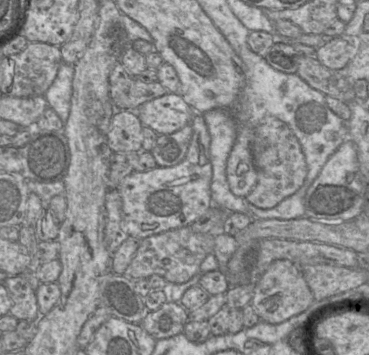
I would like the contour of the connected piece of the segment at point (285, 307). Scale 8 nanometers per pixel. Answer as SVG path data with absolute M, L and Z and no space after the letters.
M279 259L273 261L265 272L255 279L250 304L261 321L279 324L305 311L314 301L313 294L299 267L289 260Z

